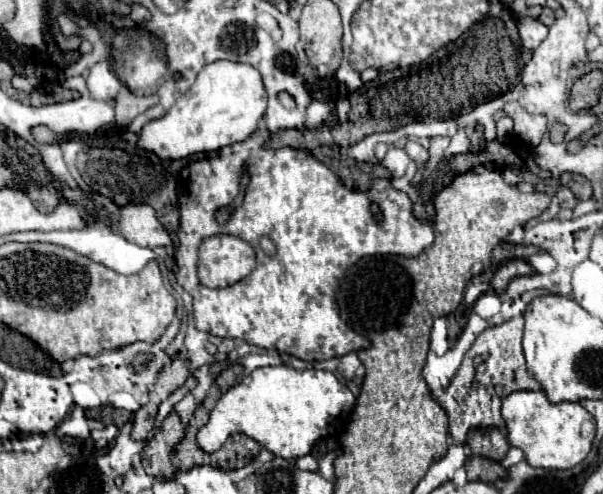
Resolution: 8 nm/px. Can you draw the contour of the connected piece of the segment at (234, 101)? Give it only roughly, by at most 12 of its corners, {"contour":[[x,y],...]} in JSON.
{"contour":[[203,67],[137,147],[185,159],[247,139],[267,109],[259,71]]}

